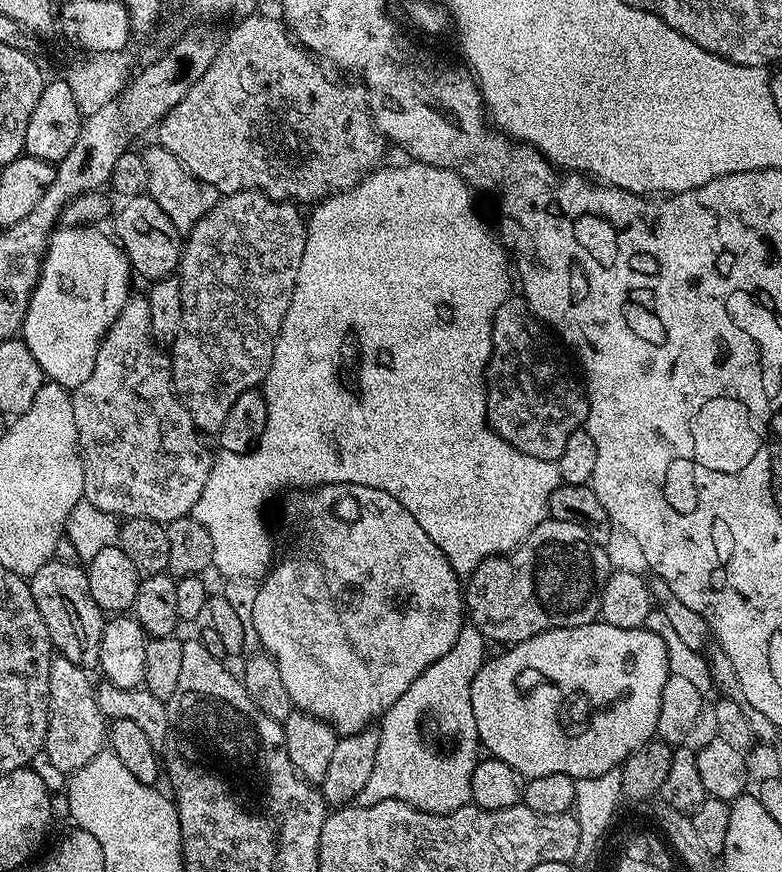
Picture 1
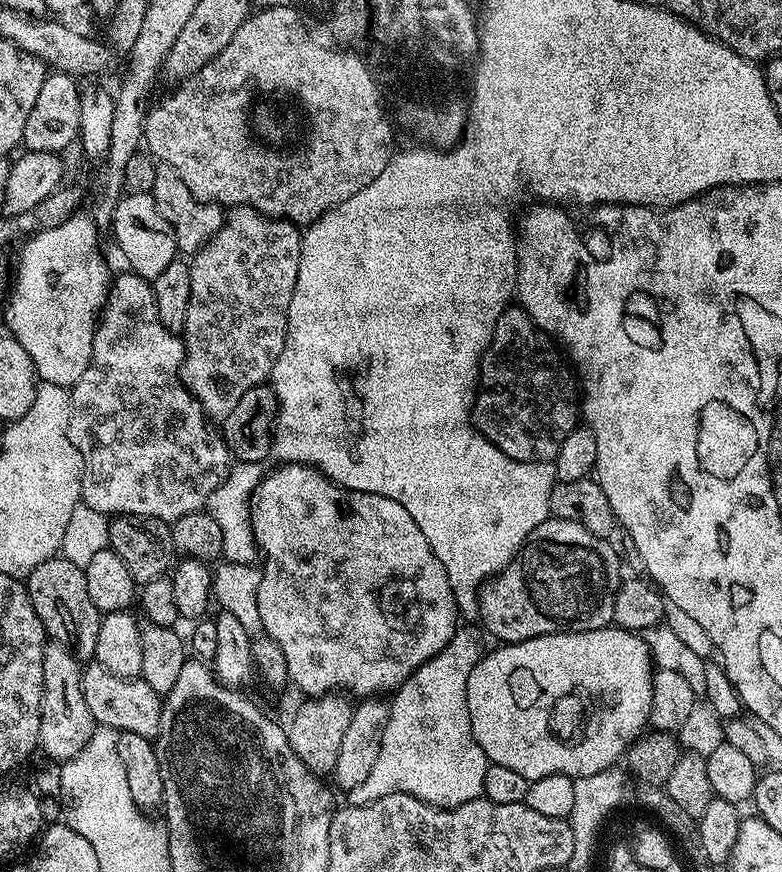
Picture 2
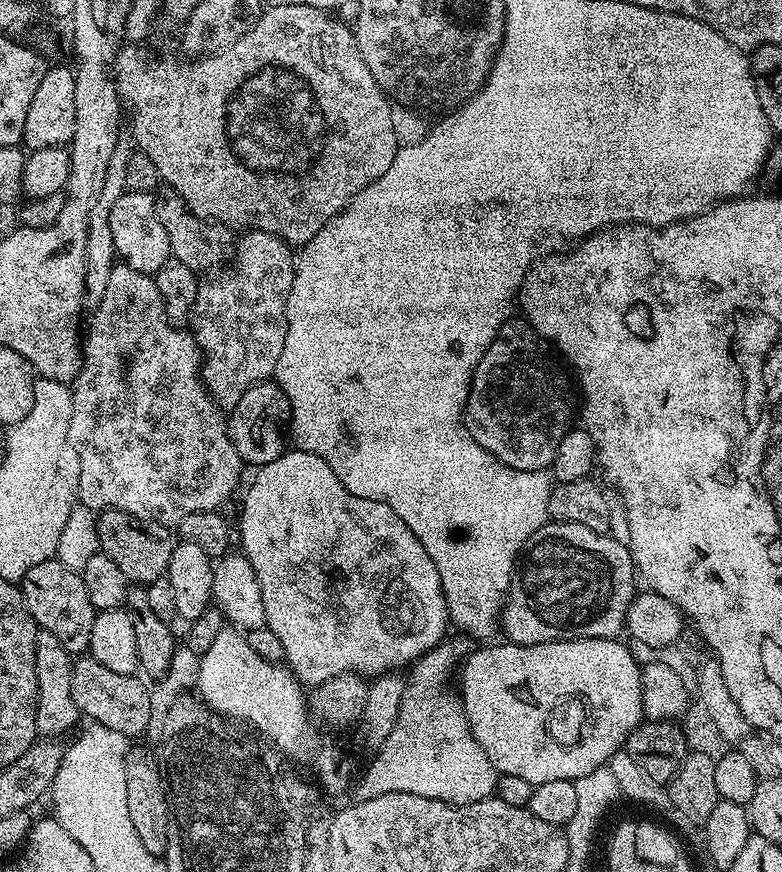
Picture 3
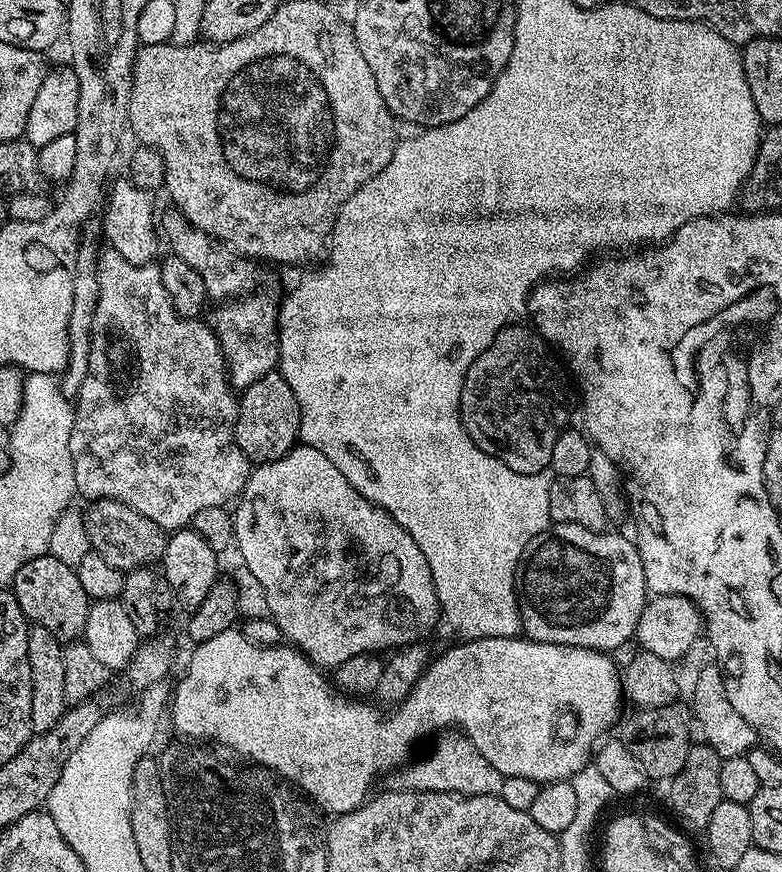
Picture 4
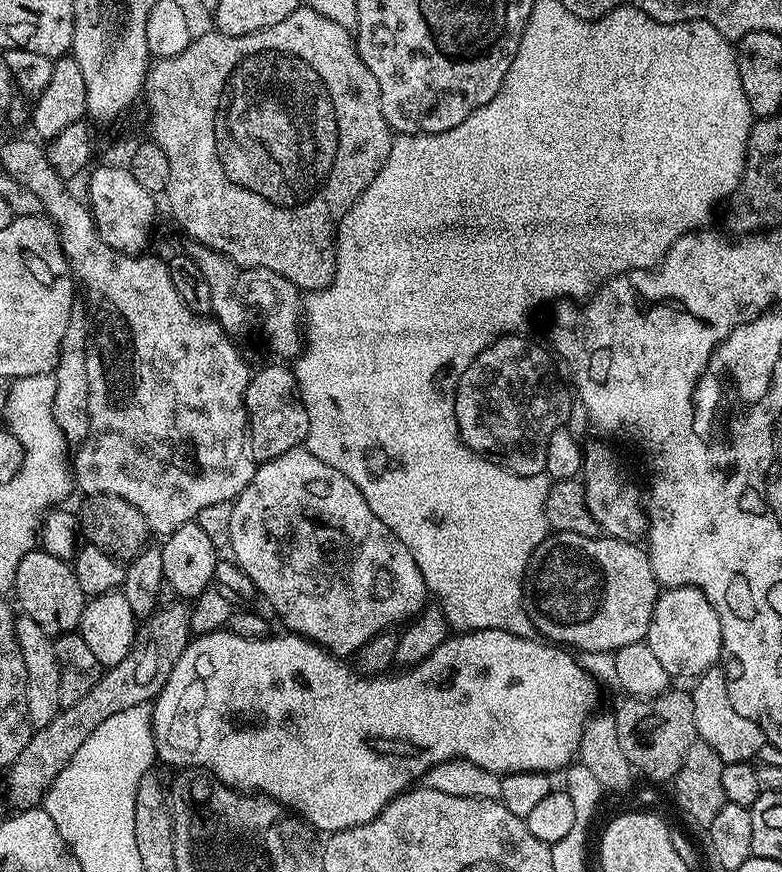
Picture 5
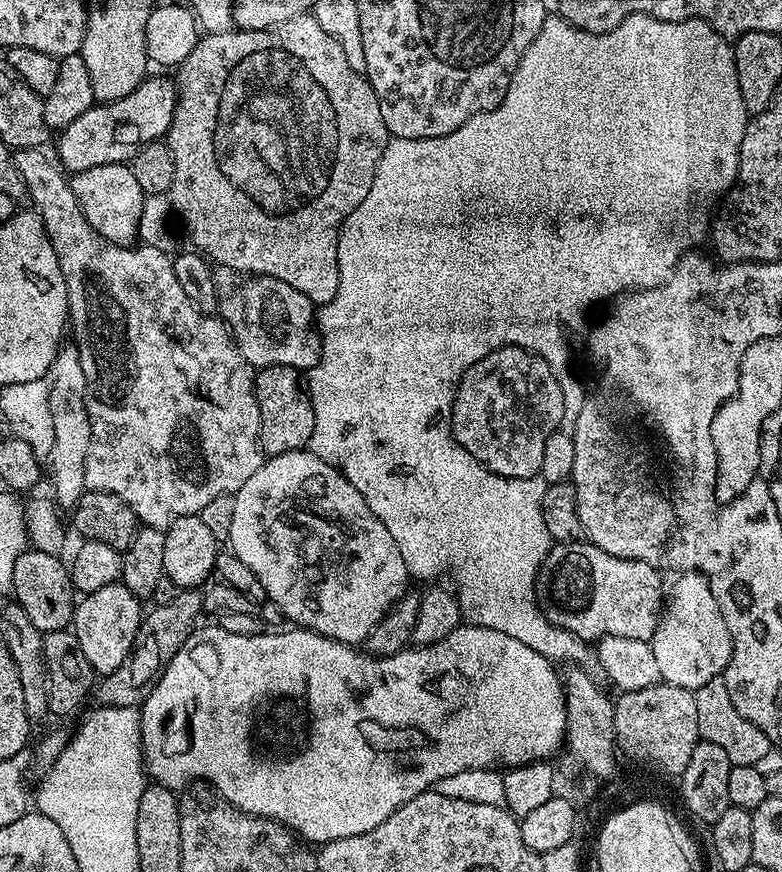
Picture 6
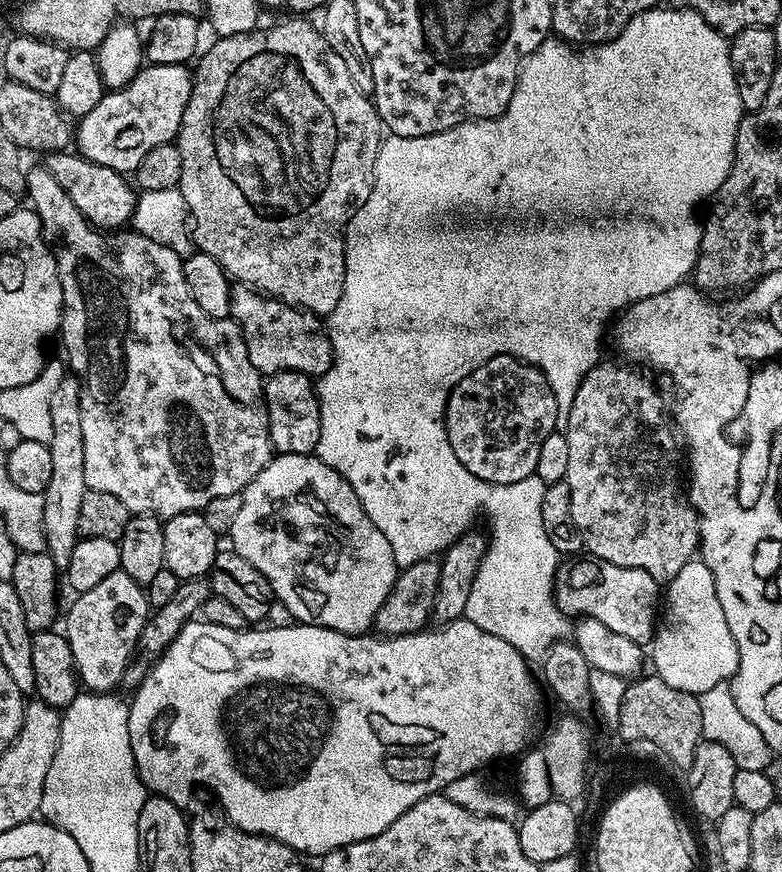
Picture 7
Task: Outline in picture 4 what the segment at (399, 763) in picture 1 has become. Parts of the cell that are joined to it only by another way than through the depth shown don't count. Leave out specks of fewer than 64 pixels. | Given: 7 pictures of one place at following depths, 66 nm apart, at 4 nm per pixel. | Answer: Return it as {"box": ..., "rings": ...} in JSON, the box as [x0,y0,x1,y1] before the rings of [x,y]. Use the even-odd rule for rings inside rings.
{"box":[391,730,505,798],"rings":[[[452,730],[441,735],[429,756],[413,759],[403,768],[393,771],[391,787],[406,792],[450,792],[461,798],[466,796],[500,796],[505,777],[474,746],[474,742],[459,731]]]}

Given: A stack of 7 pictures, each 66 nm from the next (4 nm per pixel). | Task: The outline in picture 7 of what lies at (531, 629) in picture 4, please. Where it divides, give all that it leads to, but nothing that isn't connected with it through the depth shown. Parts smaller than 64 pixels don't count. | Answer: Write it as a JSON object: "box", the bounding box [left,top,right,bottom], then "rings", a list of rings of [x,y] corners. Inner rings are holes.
{"box":[554,559,661,645],"rings":[[[587,559],[576,560],[569,568],[564,566],[557,571],[554,595],[558,607],[569,618],[589,616],[600,620],[602,626],[610,626],[610,630],[618,634],[626,634],[626,638],[635,644],[647,645],[658,627],[661,585],[650,574],[646,574],[646,570],[614,566],[605,560]]]}

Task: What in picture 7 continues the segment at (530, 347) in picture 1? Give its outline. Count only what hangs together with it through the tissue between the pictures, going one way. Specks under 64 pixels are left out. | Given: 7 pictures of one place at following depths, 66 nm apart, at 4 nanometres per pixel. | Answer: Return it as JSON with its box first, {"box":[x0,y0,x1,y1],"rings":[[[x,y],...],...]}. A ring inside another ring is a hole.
{"box":[444,356,562,484],"rings":[[[495,356],[466,374],[466,378],[452,388],[452,393],[448,395],[444,425],[450,447],[454,449],[454,454],[458,454],[458,462],[462,462],[474,478],[482,478],[491,484],[509,484],[535,477],[542,442],[557,431],[556,419],[559,416],[561,419],[562,410],[556,404],[548,379],[536,369],[535,364],[526,364],[513,356]]]}

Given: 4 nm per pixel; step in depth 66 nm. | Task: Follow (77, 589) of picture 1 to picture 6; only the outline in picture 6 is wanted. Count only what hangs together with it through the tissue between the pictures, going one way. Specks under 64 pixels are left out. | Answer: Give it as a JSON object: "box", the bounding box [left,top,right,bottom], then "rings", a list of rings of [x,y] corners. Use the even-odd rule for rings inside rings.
{"box":[11,550,78,634],"rings":[[[26,550],[20,555],[18,562],[14,562],[11,595],[15,603],[26,610],[30,622],[34,622],[34,626],[38,626],[42,634],[65,631],[71,625],[72,615],[76,612],[78,596],[72,587],[72,573],[69,565],[65,561],[63,564],[60,559],[54,553]]]}

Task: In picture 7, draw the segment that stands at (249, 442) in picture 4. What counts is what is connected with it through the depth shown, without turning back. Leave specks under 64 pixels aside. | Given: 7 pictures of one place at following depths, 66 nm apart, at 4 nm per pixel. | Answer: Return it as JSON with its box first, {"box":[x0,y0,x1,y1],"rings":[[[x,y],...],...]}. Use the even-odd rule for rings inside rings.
{"box":[264,372,320,454],"rings":[[[274,372],[264,380],[264,401],[268,407],[268,429],[270,442],[277,453],[302,454],[315,453],[320,433],[320,399],[316,396],[313,377],[301,372]]]}

